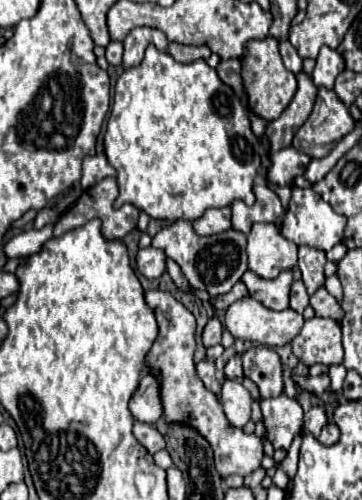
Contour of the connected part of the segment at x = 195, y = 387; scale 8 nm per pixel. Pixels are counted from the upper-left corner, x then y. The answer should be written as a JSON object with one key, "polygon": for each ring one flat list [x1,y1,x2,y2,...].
{"polygon":[[147,290,145,302,155,312,155,318,159,322,159,336,147,354,147,368,161,374,163,416,167,418,167,422,187,422,195,426,209,440,215,454,217,472,223,478,229,474,241,474,241,476,251,474,261,466,263,442,255,434,245,434,241,428,229,426,221,410,221,404,197,378,195,364,193,364,195,316,181,302,177,302,169,292,163,290]]}

